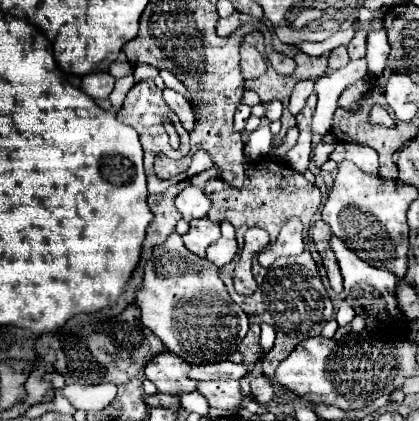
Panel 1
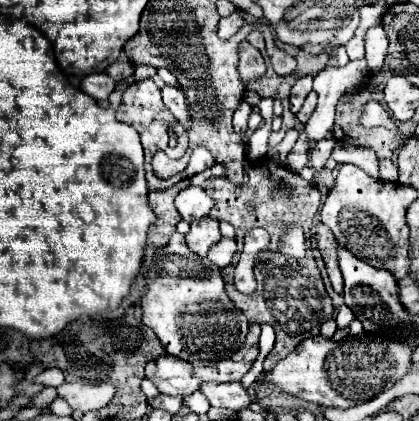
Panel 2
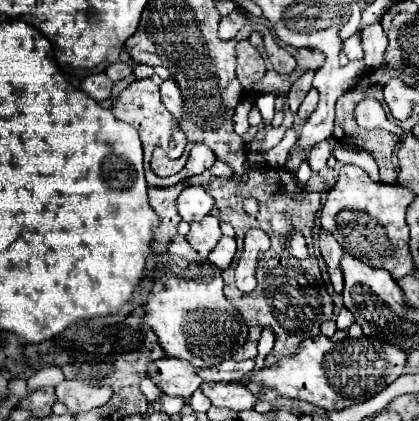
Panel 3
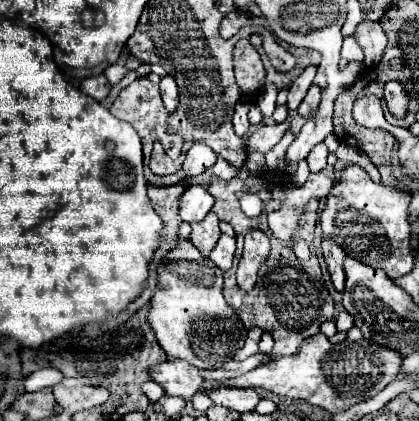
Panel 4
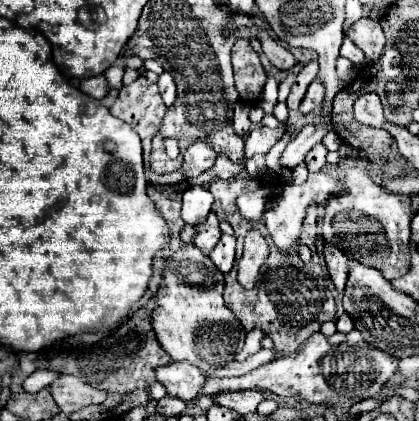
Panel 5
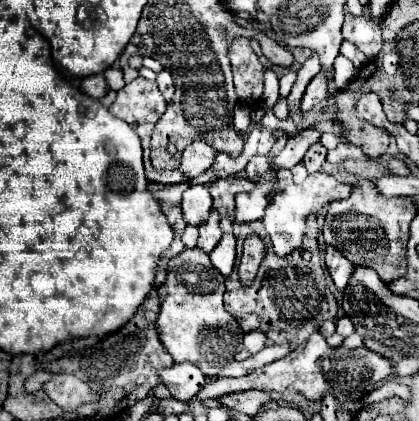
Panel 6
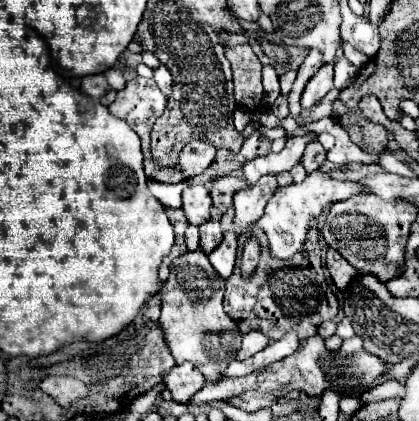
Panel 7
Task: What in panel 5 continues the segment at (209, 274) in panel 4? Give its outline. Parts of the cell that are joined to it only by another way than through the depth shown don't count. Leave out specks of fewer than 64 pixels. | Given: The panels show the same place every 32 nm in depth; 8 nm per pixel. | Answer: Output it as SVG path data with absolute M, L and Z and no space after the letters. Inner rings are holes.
M184 244L168 258L156 296L156 310L152 312L152 322L162 348L172 356L172 360L188 360L202 372L214 374L214 370L234 360L234 354L242 350L246 332L244 328L240 330L240 322L224 306L222 292L224 274L196 246Z

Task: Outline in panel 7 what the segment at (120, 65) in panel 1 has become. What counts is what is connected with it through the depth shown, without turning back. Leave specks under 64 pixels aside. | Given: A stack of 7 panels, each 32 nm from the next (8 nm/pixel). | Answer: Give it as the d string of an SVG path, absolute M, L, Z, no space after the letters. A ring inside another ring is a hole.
M116 68L108 70L104 76L106 76L106 80L108 80L108 84L110 84L110 88L112 88L112 90L122 90L122 88L124 88L124 84L126 84L126 80L124 80L122 72L120 72L120 70L116 70Z

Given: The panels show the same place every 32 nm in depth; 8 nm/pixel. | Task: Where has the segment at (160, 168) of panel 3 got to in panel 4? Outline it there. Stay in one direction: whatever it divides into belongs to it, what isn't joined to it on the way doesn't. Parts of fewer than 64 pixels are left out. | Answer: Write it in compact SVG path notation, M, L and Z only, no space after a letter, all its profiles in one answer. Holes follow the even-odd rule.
M156 142L154 144L154 152L150 156L150 168L156 172L156 174L172 174L172 172L178 172L182 168L182 162L184 158L180 156L178 160L168 160L168 156L164 154L162 146Z

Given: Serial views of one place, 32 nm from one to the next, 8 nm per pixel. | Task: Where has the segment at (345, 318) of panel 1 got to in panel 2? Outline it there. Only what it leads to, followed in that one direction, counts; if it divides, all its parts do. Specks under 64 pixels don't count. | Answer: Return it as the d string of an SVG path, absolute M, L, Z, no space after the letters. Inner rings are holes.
M340 306L340 310L338 310L338 316L336 316L336 324L338 324L338 328L346 328L346 326L350 326L350 322L354 320L354 314L352 314L352 310L348 308L348 306Z

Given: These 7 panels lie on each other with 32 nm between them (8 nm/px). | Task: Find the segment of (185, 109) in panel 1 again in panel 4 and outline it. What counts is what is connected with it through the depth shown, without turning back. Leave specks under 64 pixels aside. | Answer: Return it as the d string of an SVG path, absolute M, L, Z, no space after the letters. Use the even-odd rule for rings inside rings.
M170 74L162 76L160 80L160 94L162 94L162 100L164 100L164 106L168 112L176 110L178 106L178 88L176 88L176 82Z

